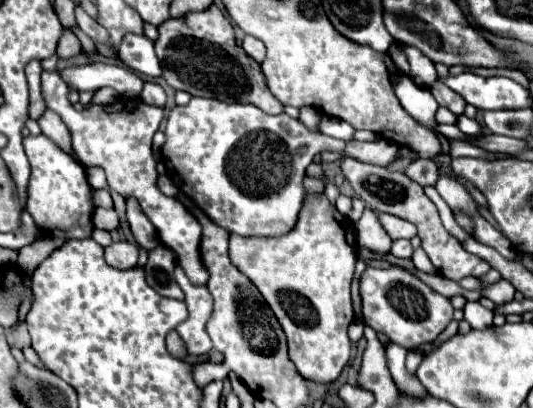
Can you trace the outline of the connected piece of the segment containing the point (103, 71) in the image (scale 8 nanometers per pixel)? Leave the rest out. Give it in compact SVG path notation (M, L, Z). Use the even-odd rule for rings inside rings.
M99 62L79 66L73 70L63 70L61 78L65 78L65 82L71 84L77 92L109 86L109 88L115 88L121 96L129 96L129 98L139 96L145 84L139 78L139 74L135 74L127 66L109 66Z

